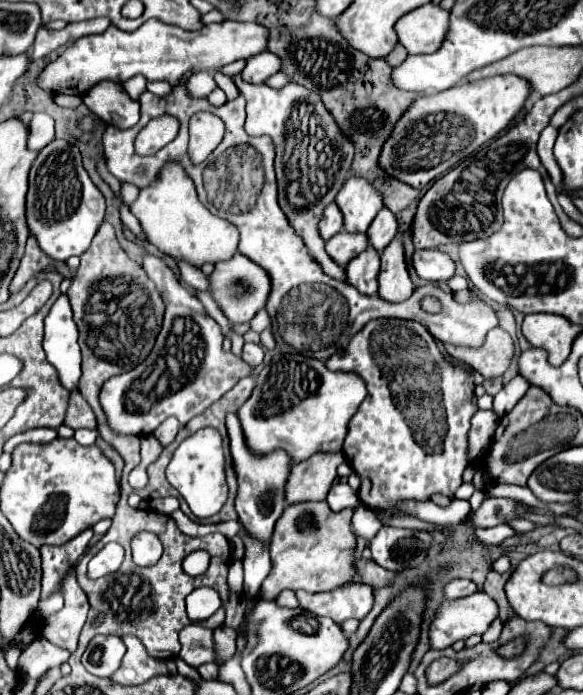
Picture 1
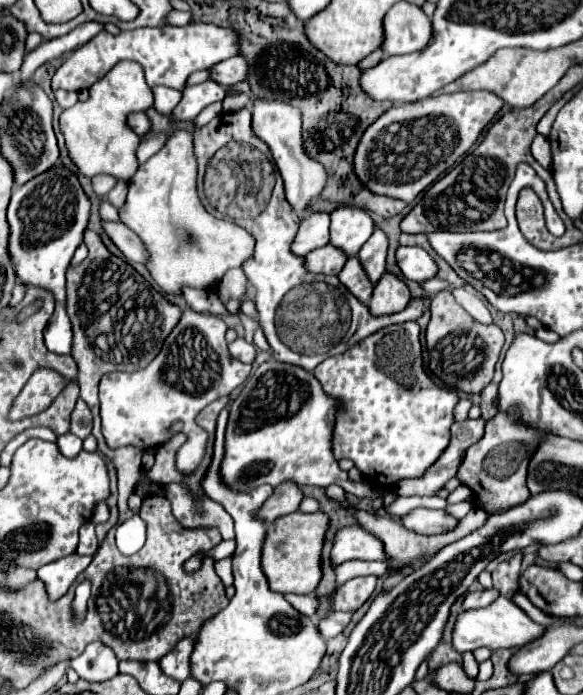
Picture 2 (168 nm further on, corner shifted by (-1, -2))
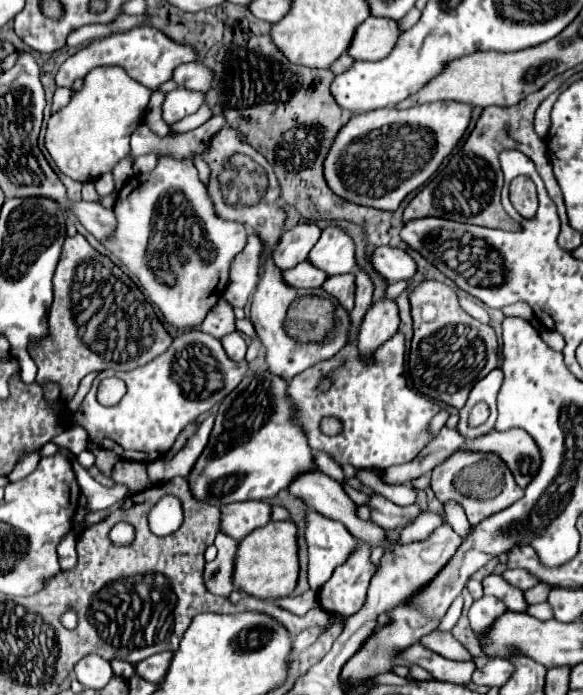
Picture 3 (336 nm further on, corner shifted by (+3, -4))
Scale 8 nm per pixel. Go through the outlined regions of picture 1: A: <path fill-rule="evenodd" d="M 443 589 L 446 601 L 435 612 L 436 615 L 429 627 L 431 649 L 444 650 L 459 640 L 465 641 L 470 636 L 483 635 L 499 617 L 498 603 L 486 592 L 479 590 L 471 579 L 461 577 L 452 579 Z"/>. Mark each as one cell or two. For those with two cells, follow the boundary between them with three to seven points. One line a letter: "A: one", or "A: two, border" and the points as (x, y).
A: two, border (479, 590), (464, 597), (446, 601)

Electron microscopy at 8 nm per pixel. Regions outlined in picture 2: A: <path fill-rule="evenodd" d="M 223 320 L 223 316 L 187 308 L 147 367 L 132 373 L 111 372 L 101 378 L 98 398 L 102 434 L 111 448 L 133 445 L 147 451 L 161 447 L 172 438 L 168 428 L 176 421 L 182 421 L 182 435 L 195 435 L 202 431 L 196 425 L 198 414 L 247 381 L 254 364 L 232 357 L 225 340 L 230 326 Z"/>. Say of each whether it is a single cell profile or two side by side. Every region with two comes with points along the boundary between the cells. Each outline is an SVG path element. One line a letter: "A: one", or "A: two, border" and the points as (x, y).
A: one

